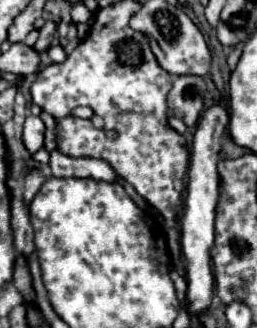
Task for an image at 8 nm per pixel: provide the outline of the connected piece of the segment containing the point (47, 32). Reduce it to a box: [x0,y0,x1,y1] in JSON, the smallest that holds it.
[33,22,57,52]

